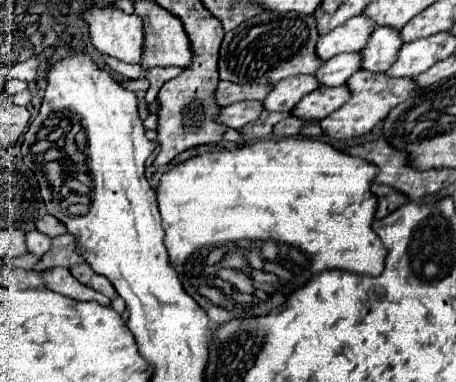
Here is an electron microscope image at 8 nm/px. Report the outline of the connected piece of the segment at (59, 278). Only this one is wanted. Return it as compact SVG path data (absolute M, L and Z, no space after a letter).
M67 268L45 270L43 278L45 278L49 290L53 290L57 294L63 294L67 298L73 298L73 300L95 300L101 306L109 306L109 302L111 302L107 296L103 296L103 294L91 290L89 286L83 286L75 278L71 278L71 272Z

